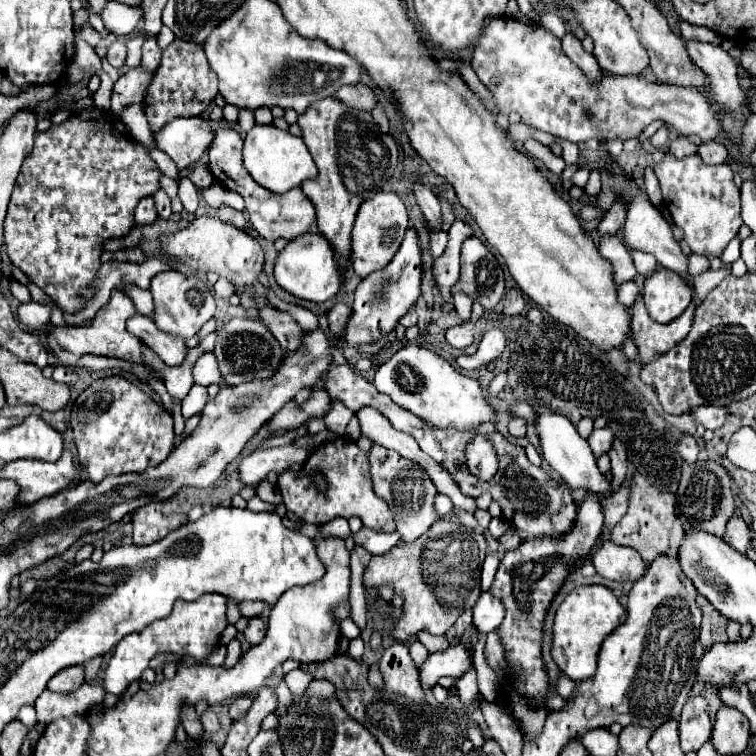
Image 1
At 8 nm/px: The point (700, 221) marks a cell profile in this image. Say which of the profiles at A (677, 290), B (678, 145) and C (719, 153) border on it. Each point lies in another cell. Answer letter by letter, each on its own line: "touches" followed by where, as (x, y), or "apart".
A: apart
B: touches (681, 157)
C: touches (707, 163)

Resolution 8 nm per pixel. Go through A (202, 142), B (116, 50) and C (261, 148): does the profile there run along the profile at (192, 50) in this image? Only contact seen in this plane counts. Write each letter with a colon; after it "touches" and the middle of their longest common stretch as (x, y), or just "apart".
A: touches (175, 119)
B: apart
C: apart

